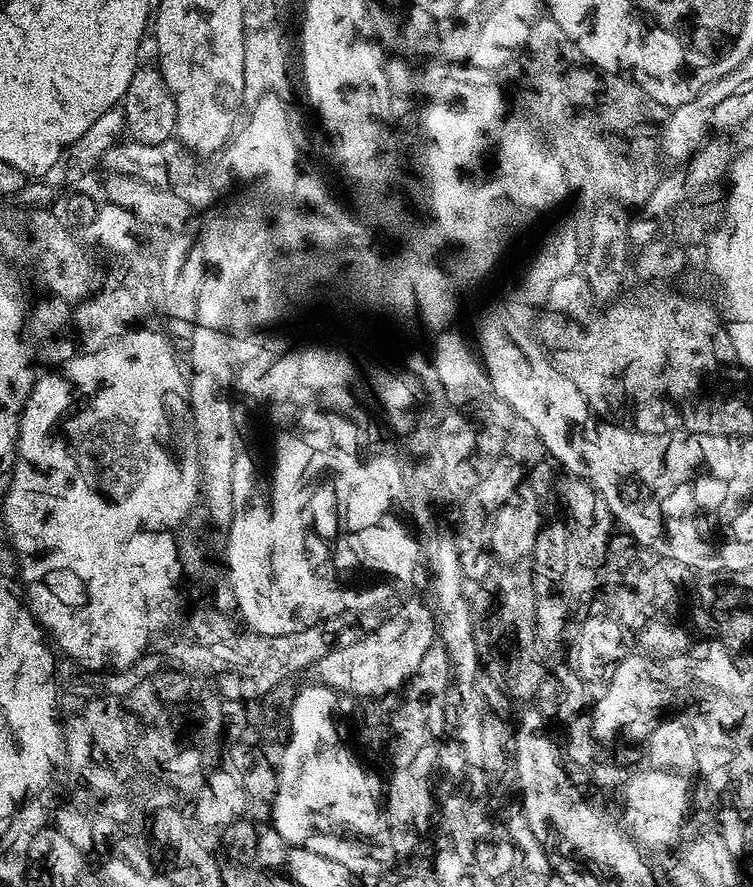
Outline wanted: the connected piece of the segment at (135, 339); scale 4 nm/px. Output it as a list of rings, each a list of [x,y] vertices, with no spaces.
[[[137,327],[126,335],[119,336],[102,350],[80,352],[72,360],[59,365],[55,370],[48,370],[50,372],[45,376],[43,373],[37,379],[20,415],[16,443],[18,459],[12,471],[8,493],[2,502],[4,528],[8,531],[6,539],[18,557],[18,576],[26,589],[28,609],[32,612],[32,617],[40,623],[51,643],[61,653],[64,651],[63,655],[67,659],[79,664],[81,669],[95,673],[130,667],[149,649],[154,634],[158,631],[168,632],[172,628],[171,624],[179,618],[182,573],[176,531],[201,499],[198,446],[192,433],[186,372],[182,364],[180,369],[180,364],[176,361],[176,352],[172,349],[173,341],[163,331],[155,332],[152,328],[144,327]]]

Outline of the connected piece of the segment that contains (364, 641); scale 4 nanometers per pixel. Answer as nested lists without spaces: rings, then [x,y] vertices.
[[[408,600],[393,616],[384,616],[380,625],[370,630],[358,642],[351,646],[342,646],[330,650],[326,658],[322,658],[314,666],[315,679],[325,687],[331,688],[337,694],[352,696],[351,698],[375,698],[377,696],[389,696],[392,692],[399,692],[407,684],[408,679],[422,666],[422,662],[429,659],[434,645],[438,640],[436,626],[436,613],[431,607],[428,608],[420,600]]]

